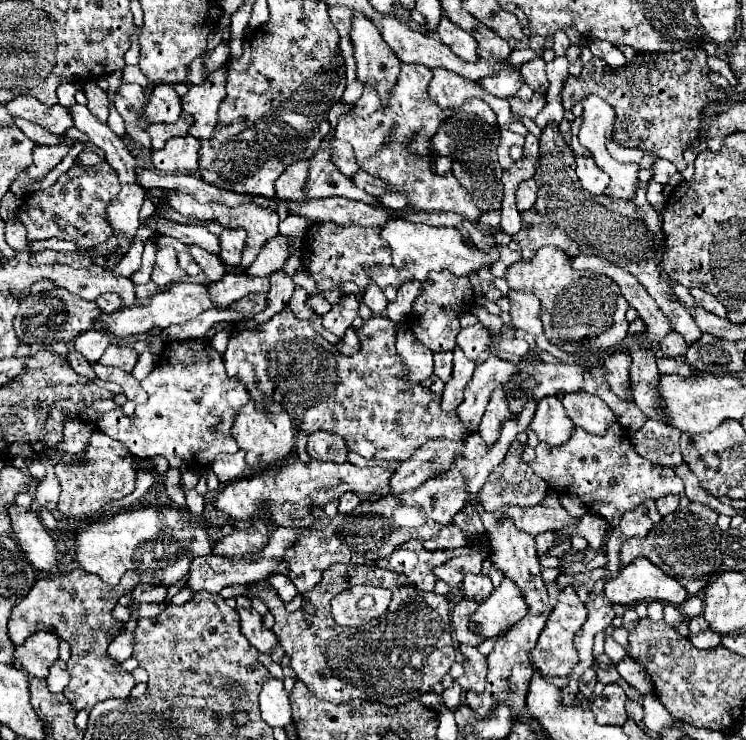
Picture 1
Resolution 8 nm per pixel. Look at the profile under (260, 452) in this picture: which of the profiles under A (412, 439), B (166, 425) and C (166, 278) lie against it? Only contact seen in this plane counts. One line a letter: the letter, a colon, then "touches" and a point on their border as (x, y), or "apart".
A: touches (271, 401)
B: touches (234, 422)
C: apart

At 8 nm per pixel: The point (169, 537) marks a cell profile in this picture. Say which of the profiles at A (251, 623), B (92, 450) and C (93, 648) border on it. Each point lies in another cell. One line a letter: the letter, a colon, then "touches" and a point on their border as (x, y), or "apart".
A: apart
B: touches (89, 520)
C: touches (109, 583)

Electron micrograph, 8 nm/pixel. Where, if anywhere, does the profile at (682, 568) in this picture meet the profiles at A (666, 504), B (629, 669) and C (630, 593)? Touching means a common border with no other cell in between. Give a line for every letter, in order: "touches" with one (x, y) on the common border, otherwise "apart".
A: touches (670, 512)
B: apart
C: touches (661, 570)

